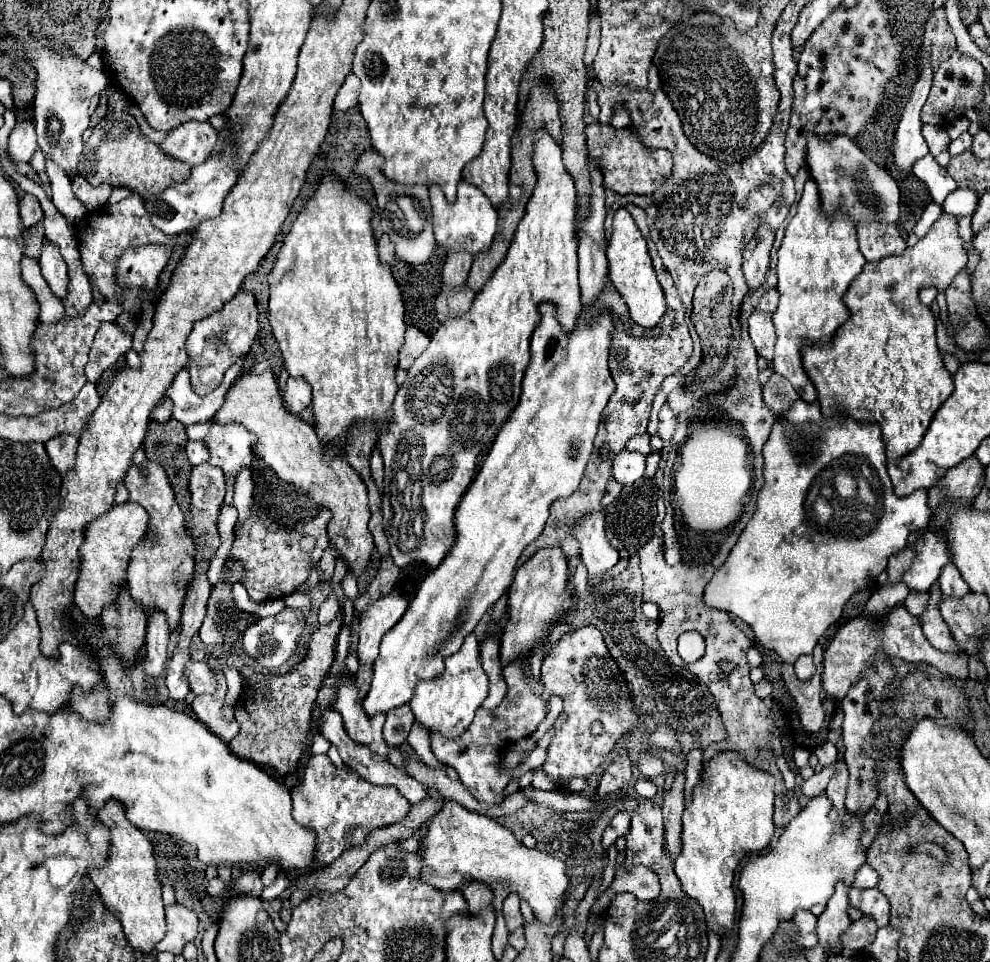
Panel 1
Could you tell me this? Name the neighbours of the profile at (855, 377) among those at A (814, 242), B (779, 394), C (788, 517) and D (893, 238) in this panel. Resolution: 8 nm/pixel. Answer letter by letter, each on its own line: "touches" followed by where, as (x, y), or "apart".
A: touches (832, 336)
B: apart
C: touches (880, 432)
D: touches (887, 255)

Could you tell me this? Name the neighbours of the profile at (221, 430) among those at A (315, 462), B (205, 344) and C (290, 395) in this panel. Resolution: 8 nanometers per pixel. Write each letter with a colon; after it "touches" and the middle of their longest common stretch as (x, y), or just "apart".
A: touches (246, 429)
B: apart
C: apart

